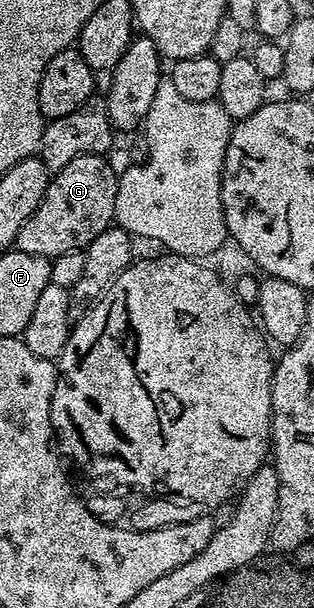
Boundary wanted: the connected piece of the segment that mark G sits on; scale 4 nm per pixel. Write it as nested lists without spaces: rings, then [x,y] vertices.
[[[96,153],[79,155],[79,159],[71,159],[67,167],[56,170],[49,178],[49,186],[31,219],[23,223],[23,231],[19,231],[16,248],[22,249],[27,255],[55,258],[72,249],[84,250],[103,230],[114,224],[113,212],[115,211],[115,191],[117,190],[118,170],[112,169],[105,162],[104,156]]]

